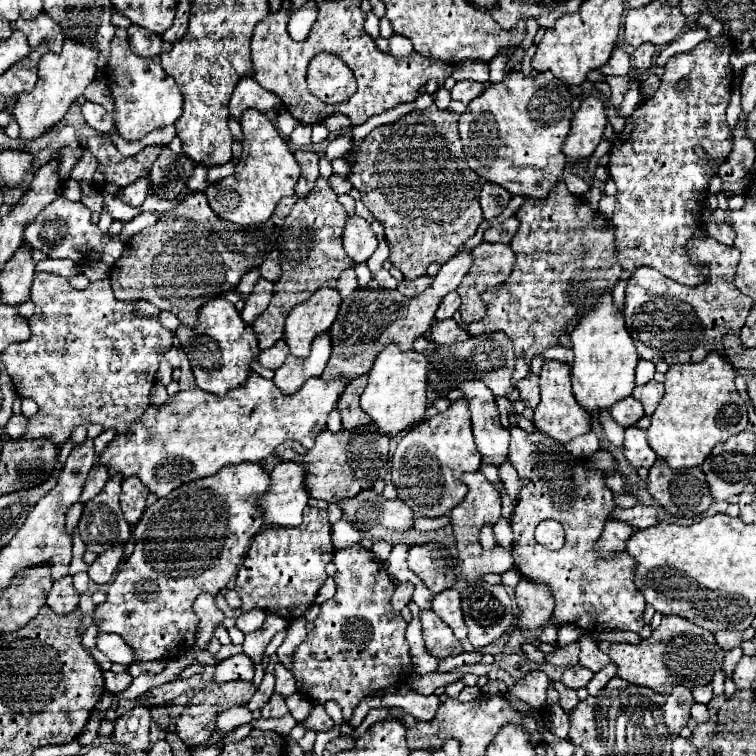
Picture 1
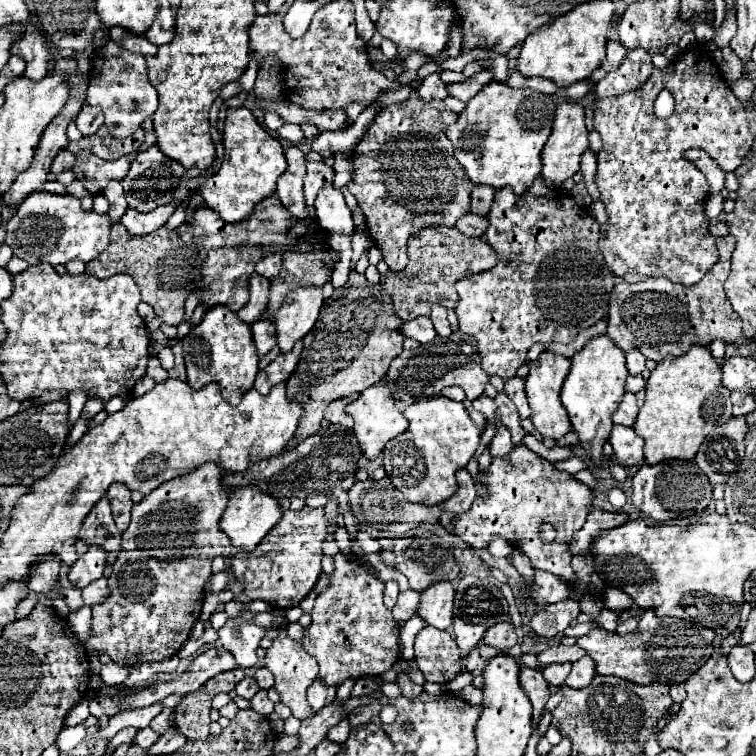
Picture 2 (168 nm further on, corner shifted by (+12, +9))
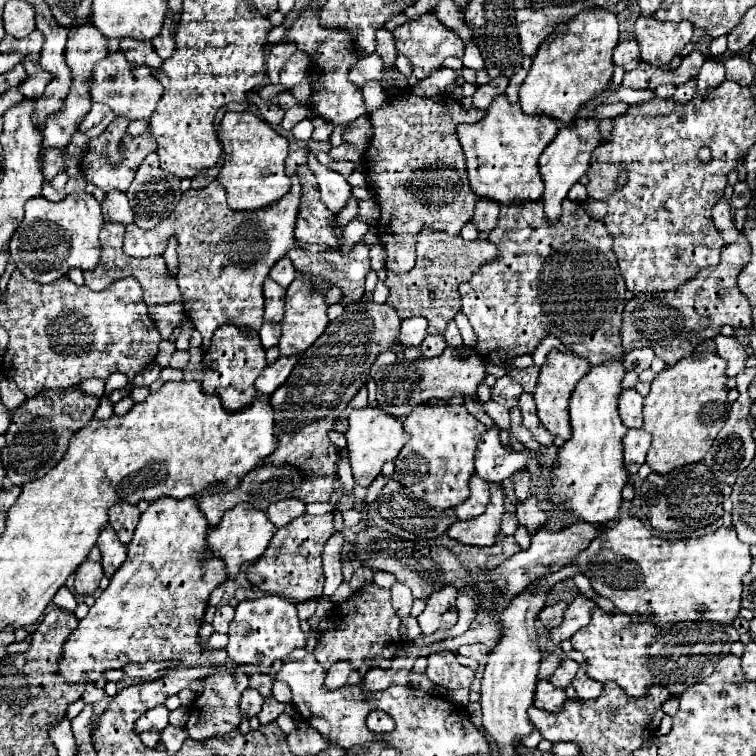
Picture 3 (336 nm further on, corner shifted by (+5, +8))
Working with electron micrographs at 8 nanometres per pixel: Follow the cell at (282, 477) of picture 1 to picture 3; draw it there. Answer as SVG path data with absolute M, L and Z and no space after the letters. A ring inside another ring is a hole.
M237 504L235 508L231 508L223 516L219 528L213 528L209 532L209 536L207 536L207 540L209 540L207 542L207 558L217 556L219 560L223 560L223 566L227 568L227 580L235 580L245 562L255 562L257 558L263 556L275 530L277 530L275 524L269 522L269 518L265 516L263 510L257 510L249 504Z

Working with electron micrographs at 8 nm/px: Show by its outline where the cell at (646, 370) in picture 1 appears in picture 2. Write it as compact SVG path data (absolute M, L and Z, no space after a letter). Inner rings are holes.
M628 351L628 353L626 353L626 363L628 363L630 375L640 375L640 373L644 371L646 357L644 357L640 351Z

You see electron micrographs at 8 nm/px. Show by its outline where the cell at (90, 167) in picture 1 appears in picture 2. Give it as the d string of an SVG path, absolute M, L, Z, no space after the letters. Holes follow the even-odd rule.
M62 149L62 151L56 155L56 159L52 161L50 171L52 171L54 175L56 175L56 173L62 173L62 171L70 171L70 169L74 167L74 163L76 163L76 155L70 153L70 151L66 151L66 149Z

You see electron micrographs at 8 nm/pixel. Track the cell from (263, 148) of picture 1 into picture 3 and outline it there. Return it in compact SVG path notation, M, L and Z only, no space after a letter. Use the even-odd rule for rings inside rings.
M225 112L217 138L223 144L225 162L219 170L217 180L227 190L227 204L233 210L259 210L275 200L283 198L291 180L285 176L285 158L289 152L289 142L277 134L267 122L263 122L253 112Z

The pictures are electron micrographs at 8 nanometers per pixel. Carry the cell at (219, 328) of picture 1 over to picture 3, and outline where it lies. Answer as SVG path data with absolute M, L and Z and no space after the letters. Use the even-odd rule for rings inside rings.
M225 324L215 330L211 348L203 354L203 392L221 398L227 412L239 412L255 402L259 392L255 390L255 378L263 372L267 360L259 334L253 330L239 330L233 324Z

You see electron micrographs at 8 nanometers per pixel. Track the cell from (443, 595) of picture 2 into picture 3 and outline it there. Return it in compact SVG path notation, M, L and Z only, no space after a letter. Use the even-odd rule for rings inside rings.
M453 586L441 588L427 598L425 610L417 616L423 634L433 634L437 630L447 630L457 624L457 590Z

